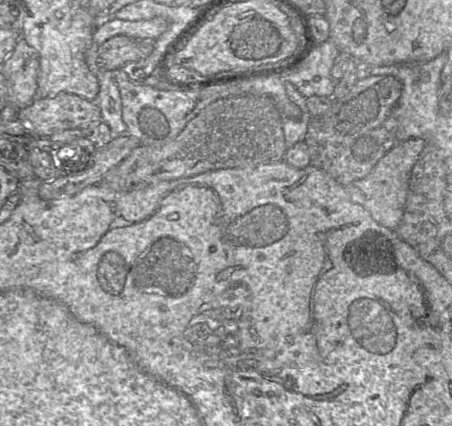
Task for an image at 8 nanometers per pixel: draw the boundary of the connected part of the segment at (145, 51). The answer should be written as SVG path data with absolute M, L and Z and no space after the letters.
M125 35L114 36L99 46L99 65L109 71L120 70L130 62L148 57L154 46L154 39L135 39Z

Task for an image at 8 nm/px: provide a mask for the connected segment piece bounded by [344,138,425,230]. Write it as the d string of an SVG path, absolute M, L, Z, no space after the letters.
M420 138L397 142L367 176L344 186L350 199L366 209L378 224L395 230L403 217L412 168L424 146Z

